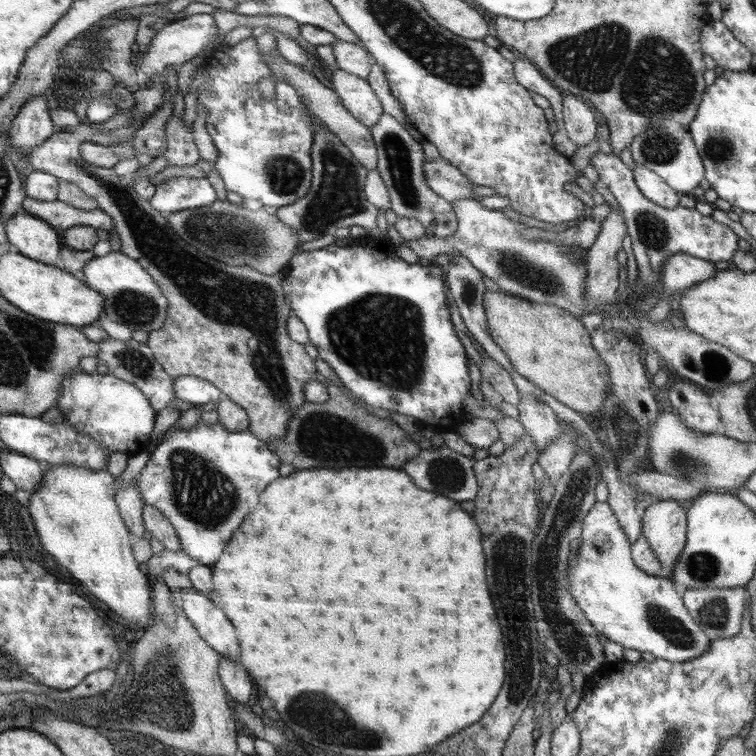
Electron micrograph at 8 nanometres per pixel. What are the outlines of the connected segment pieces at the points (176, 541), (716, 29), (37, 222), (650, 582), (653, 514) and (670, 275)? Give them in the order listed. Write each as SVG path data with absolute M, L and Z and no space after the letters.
M144 504L142 521L144 521L146 530L164 545L165 550L181 551L180 537L178 537L178 533L176 533L176 529L174 529L170 519L164 516L162 511L152 505Z
M713 20L703 27L702 46L718 67L731 72L753 70L750 62L753 52L740 41L721 20Z
M20 210L4 221L6 238L18 253L32 257L32 260L58 266L60 257L60 236L46 221L34 217L26 210Z
M606 501L592 506L582 522L578 556L569 559L570 593L594 629L624 648L683 663L711 648L711 637L691 617L670 578L644 573L634 562L631 540Z
M656 500L644 509L642 532L662 569L672 576L687 544L687 509L678 500Z
M675 254L668 256L663 266L664 294L670 296L676 292L686 292L688 288L714 278L716 266L692 254Z

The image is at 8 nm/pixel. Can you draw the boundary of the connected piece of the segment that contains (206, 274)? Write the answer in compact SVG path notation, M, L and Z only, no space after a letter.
M78 128L70 132L52 134L42 145L28 153L28 168L42 171L76 184L94 198L98 208L114 220L114 230L121 240L120 252L135 258L154 277L168 299L168 316L160 330L148 332L147 346L164 370L175 380L180 376L195 376L208 381L232 402L244 408L250 420L248 431L265 443L282 440L292 414L307 403L304 388L316 380L314 358L306 354L303 344L292 340L287 329L288 315L292 314L290 300L284 293L282 275L264 274L249 266L229 265L200 252L182 240L158 210L139 198L132 187L132 176L120 176L113 168L97 167L88 163L80 153Z

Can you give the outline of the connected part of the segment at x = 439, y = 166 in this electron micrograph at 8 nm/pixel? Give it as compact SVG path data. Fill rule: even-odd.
M442 156L426 159L422 164L422 170L428 187L450 204L464 198L481 199L480 196L474 195L473 188L476 184L471 178Z

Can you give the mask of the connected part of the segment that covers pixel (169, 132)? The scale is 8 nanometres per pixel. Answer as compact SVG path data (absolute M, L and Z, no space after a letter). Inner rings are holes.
M173 114L173 116L168 119L168 122L166 122L166 126L164 126L167 148L163 157L168 160L170 166L196 166L198 160L200 160L200 158L198 158L198 148L196 148L194 138L192 138L192 132L188 130L188 127L190 127L189 123L190 122L185 119L185 116L180 119Z

